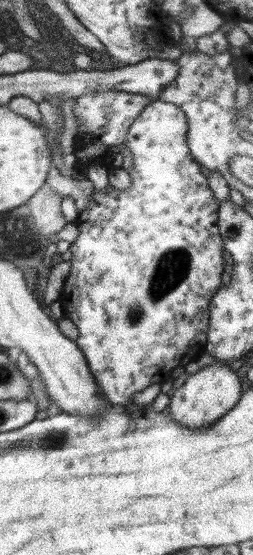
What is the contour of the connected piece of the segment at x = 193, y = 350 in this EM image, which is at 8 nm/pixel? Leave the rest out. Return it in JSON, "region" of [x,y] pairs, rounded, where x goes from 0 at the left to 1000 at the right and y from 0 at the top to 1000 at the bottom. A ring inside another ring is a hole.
{"region":[[[628,177],[609,178],[589,189],[557,198],[557,205],[518,223],[510,243],[494,249],[494,267],[518,272],[526,281],[526,312],[518,314],[518,335],[502,342],[455,342],[439,332],[415,342],[368,342],[352,371],[312,382],[300,404],[312,411],[312,423],[277,443],[285,452],[273,497],[257,503],[249,524],[229,542],[249,555],[253,569],[273,573],[308,593],[308,609],[292,620],[324,632],[344,652],[360,677],[375,681],[395,706],[411,712],[415,723],[443,732],[498,732],[526,724],[526,714],[585,695],[613,692],[628,681],[660,674],[644,663],[731,659],[794,638],[798,625],[818,611],[826,591],[826,548],[834,535],[866,519],[889,519],[874,508],[874,494],[885,490],[881,432],[862,411],[862,366],[826,339],[822,324],[794,310],[794,297],[771,292],[739,263],[743,223],[739,211],[715,193],[652,184]]]}

